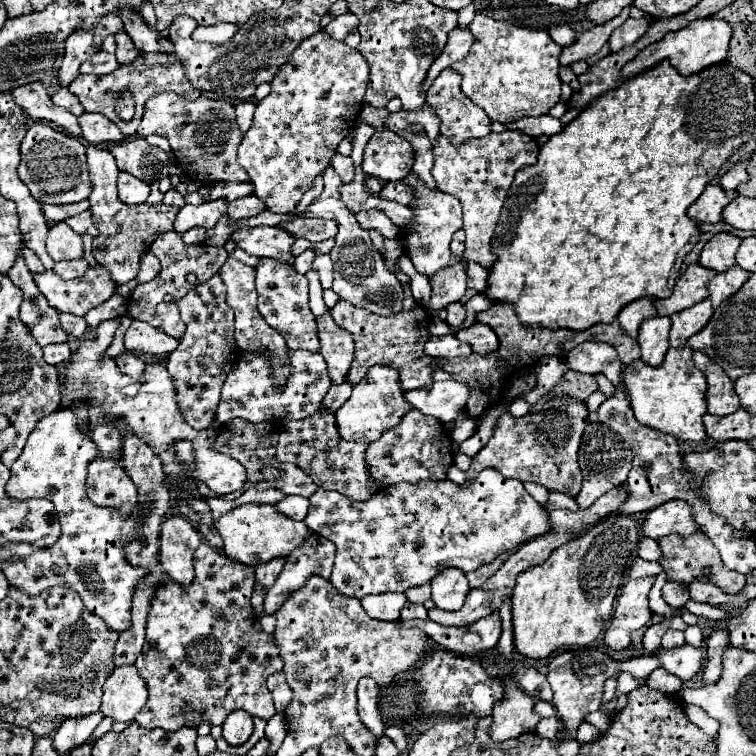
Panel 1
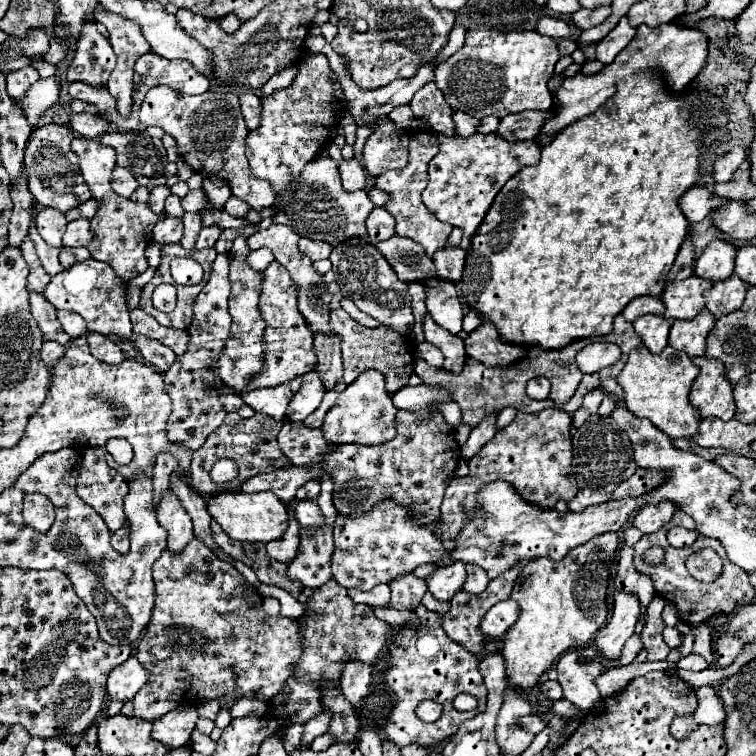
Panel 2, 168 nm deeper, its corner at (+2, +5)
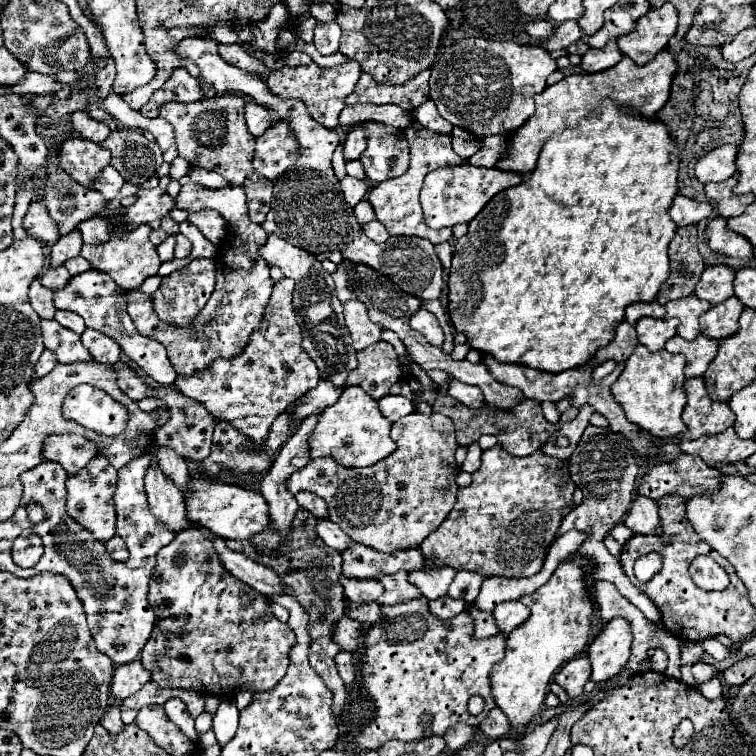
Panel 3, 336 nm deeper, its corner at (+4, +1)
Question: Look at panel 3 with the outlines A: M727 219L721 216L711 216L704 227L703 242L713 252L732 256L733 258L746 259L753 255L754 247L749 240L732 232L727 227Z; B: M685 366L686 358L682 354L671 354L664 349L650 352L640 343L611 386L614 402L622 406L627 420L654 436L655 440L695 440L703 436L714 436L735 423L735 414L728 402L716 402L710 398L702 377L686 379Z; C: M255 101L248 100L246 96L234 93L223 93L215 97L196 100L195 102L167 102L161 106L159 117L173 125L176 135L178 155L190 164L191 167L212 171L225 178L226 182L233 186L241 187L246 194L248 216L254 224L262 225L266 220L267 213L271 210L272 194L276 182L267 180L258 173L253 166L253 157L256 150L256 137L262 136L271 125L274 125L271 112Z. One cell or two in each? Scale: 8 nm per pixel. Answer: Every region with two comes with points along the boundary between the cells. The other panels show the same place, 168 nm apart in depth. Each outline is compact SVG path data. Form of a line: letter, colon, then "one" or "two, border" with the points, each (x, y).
A: one
B: two, border (686, 379), (682, 386), (686, 401), (681, 413), (681, 419), (687, 428), (677, 438)
C: two, border (247, 99), (244, 103), (243, 116), (246, 128), (255, 137)

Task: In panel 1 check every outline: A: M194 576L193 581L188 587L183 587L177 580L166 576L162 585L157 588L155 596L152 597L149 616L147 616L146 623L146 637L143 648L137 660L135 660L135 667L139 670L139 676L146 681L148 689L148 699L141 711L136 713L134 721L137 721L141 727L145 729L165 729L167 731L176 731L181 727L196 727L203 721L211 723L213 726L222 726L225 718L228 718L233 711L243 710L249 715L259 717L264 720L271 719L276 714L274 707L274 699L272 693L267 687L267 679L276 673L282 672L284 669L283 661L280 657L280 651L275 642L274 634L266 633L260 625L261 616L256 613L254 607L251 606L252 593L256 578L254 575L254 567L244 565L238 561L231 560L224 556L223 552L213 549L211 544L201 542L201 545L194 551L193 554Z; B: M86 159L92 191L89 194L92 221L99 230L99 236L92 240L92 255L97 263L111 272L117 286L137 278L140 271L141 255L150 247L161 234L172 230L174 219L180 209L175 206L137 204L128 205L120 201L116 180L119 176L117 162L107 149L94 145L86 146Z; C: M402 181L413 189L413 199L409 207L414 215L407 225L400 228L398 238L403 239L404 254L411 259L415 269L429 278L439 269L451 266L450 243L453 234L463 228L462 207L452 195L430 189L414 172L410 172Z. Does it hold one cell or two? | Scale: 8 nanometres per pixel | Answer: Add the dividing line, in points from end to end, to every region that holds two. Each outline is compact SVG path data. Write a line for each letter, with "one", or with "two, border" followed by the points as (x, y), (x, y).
A: one
B: one
C: one

